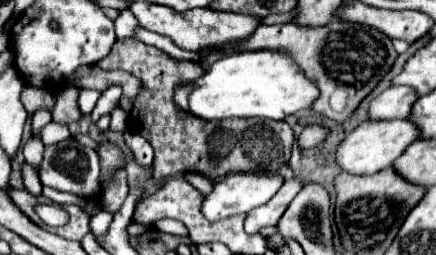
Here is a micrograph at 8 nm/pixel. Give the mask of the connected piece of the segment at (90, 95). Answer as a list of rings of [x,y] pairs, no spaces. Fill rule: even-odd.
[[[81,89],[81,95],[79,95],[79,105],[81,105],[81,111],[83,111],[83,113],[91,113],[99,97],[101,97],[101,91]]]

